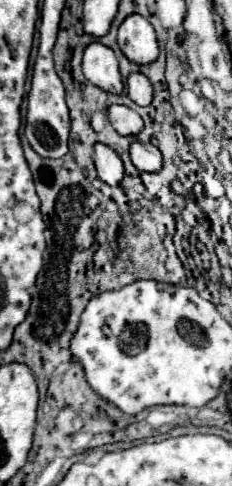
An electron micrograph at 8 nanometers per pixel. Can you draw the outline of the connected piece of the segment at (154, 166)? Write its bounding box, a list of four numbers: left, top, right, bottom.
[130,141,162,173]

